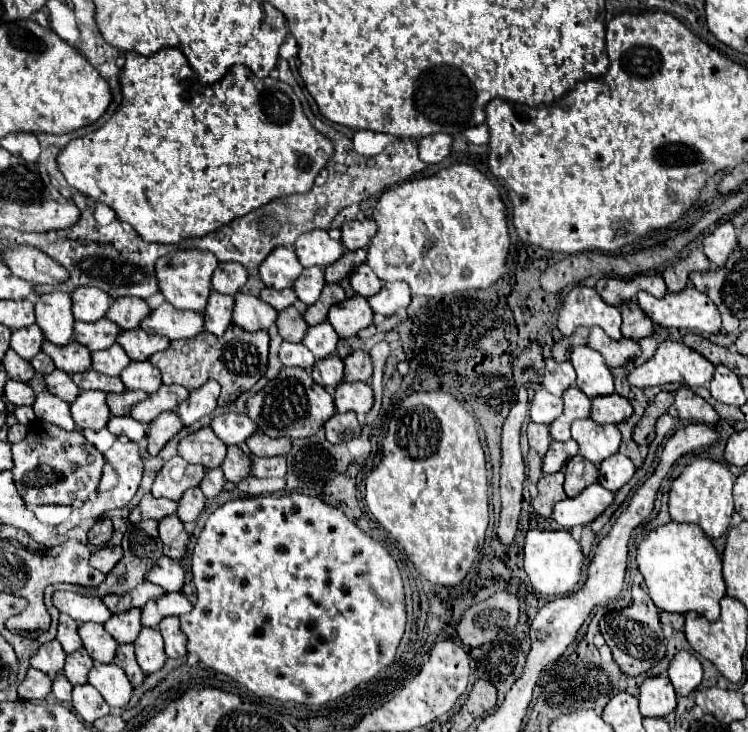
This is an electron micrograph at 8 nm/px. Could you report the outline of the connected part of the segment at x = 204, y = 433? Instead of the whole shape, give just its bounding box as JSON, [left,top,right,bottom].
[178,426,226,468]

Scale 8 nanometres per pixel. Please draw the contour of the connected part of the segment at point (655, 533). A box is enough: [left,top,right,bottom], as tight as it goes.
[636,524,726,622]

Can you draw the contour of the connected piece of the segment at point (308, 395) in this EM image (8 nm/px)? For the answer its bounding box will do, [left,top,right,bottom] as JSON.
[246,366,334,438]

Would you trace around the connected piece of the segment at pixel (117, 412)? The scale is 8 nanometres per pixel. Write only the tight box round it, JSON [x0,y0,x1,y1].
[106,390,148,416]

